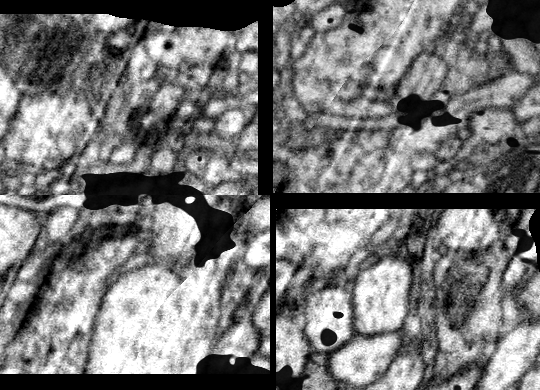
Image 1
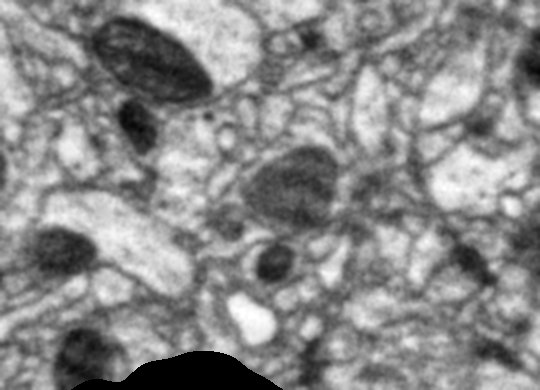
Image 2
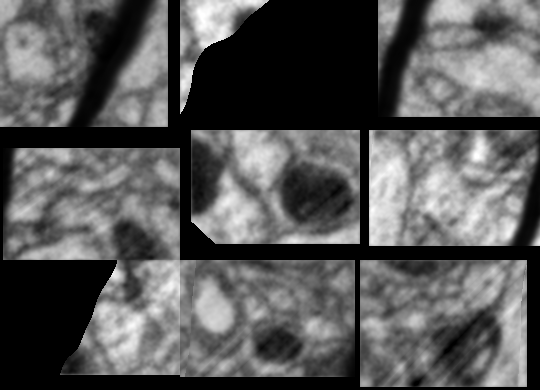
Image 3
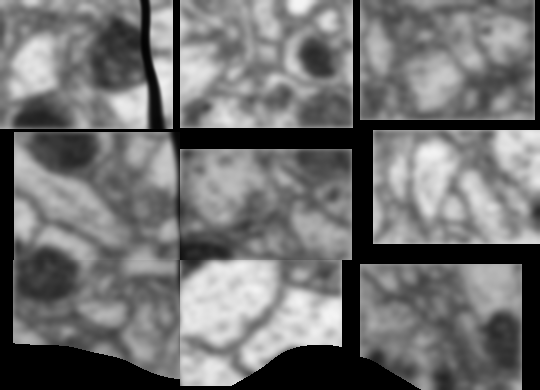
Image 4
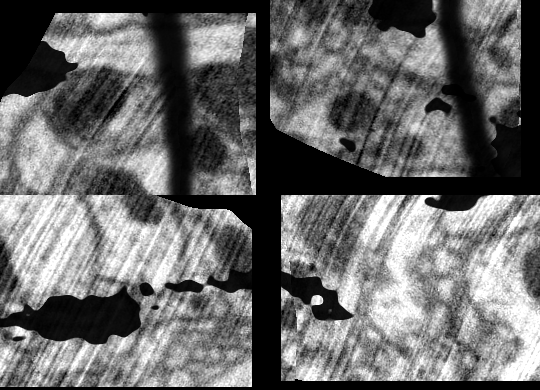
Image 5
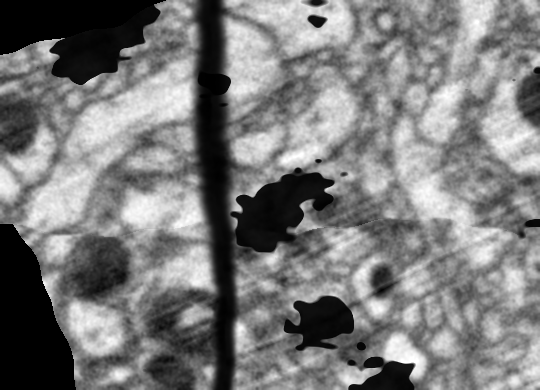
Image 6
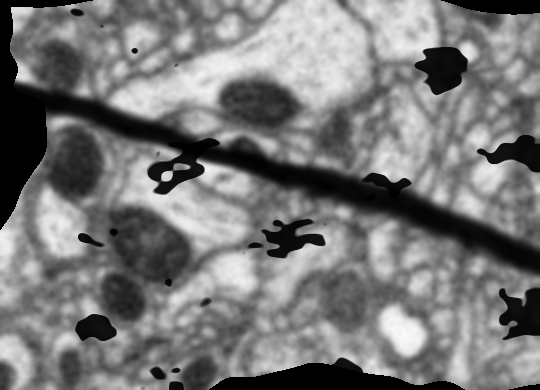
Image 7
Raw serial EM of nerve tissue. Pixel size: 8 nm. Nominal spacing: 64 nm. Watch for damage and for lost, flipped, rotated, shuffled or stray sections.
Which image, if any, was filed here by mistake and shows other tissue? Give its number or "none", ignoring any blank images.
1

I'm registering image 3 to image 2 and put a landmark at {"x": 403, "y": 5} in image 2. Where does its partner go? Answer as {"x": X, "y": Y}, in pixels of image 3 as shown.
{"x": 149, "y": 196}

